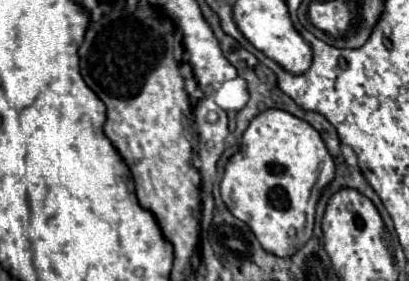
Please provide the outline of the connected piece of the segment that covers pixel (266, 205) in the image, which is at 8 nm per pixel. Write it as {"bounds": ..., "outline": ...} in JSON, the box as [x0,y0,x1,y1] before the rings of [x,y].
{"bounds":[221,109,335,257],"outline":[[[267,109],[249,123],[243,145],[229,159],[221,199],[237,219],[251,227],[263,249],[277,257],[291,257],[311,239],[317,201],[333,177],[335,163],[321,135],[287,111]]]}

